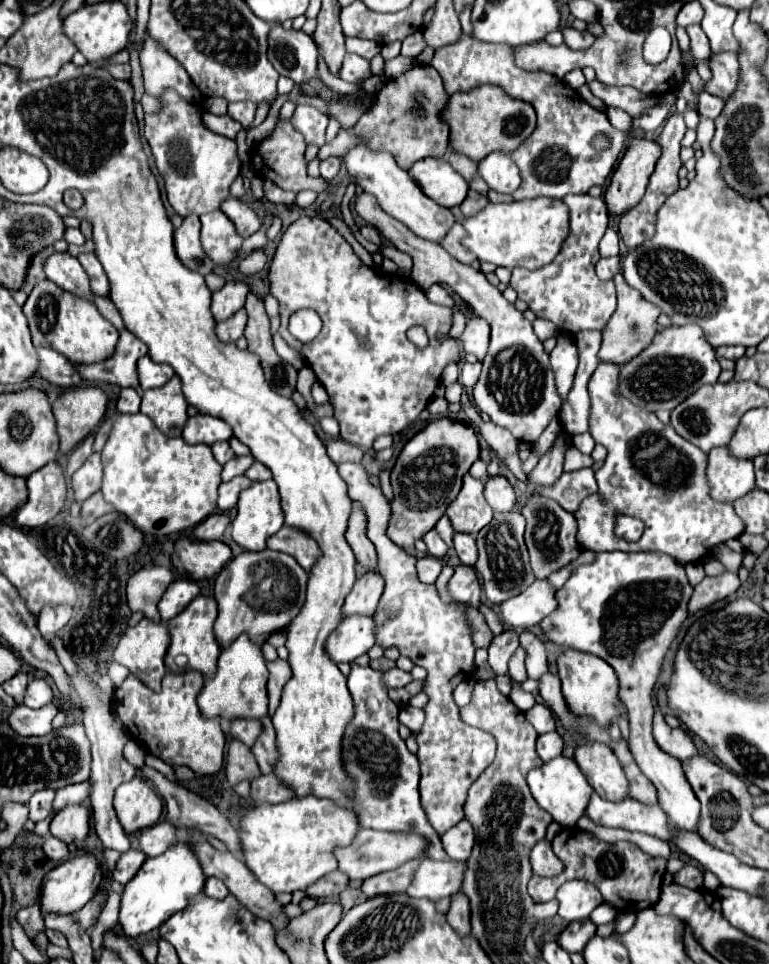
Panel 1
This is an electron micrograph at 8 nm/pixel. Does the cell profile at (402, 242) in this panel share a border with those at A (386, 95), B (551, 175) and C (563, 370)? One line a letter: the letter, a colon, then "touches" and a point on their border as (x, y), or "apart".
A: apart
B: apart
C: touches (554, 379)

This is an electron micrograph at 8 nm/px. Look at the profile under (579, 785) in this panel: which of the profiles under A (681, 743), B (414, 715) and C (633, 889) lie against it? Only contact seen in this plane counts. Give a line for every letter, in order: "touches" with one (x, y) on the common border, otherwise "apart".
A: apart
B: apart
C: touches (569, 827)

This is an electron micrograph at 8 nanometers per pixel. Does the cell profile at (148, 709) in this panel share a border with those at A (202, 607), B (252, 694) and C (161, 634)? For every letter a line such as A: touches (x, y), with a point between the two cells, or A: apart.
A: touches (188, 671)
B: touches (200, 710)
C: touches (147, 685)

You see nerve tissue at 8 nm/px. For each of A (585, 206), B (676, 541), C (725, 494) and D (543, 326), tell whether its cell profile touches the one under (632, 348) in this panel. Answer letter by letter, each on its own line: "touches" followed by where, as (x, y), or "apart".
A: touches (615, 305)
B: touches (611, 362)
C: apart
D: apart

